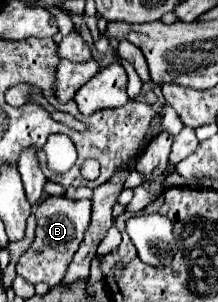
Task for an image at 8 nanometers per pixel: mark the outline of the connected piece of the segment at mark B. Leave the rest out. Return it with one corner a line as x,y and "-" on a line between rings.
46,196
36,210
36,238
30,248
18,260
18,276
30,284
46,282
58,286
66,274
66,268
78,250
84,230
90,224
90,200
68,200
66,196

